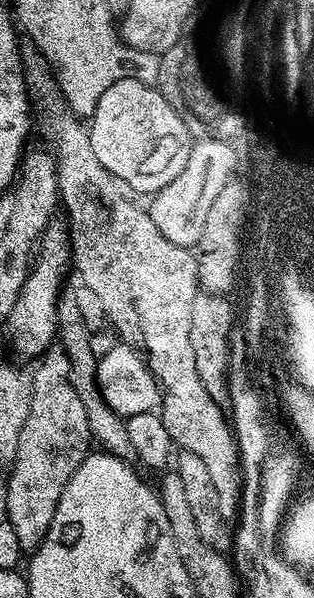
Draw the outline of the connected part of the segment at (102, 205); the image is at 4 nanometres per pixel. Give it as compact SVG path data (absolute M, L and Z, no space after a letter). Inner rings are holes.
M19 42L19 60L23 67L23 83L27 85L27 97L37 130L43 133L44 140L48 142L46 145L55 159L61 206L62 209L67 209L66 229L69 231L74 273L75 270L79 273L79 278L87 285L88 292L99 301L104 316L115 325L116 332L123 337L120 339L145 355L147 369L151 371L159 387L161 417L172 443L176 447L183 446L179 448L197 456L201 464L205 464L219 501L219 514L224 523L234 523L240 509L239 450L236 447L236 437L229 425L228 415L223 415L220 403L211 398L205 384L197 376L193 350L189 344L189 326L196 295L191 287L201 287L208 293L216 294L226 294L243 283L250 287L257 281L253 270L265 265L259 254L236 254L236 247L239 245L236 230L239 229L243 194L239 193L238 186L226 185L225 188L221 188L221 192L217 192L213 205L209 208L209 216L205 216L205 228L201 228L201 236L197 243L197 263L190 249L184 254L179 254L179 246L165 240L165 236L157 232L157 226L153 224L150 213L144 207L142 210L141 207L134 206L126 198L128 195L117 185L117 179L103 167L101 160L97 160L97 152L93 152L88 127L84 123L82 126L79 123L82 122L80 115L69 108L51 63L34 42Z

